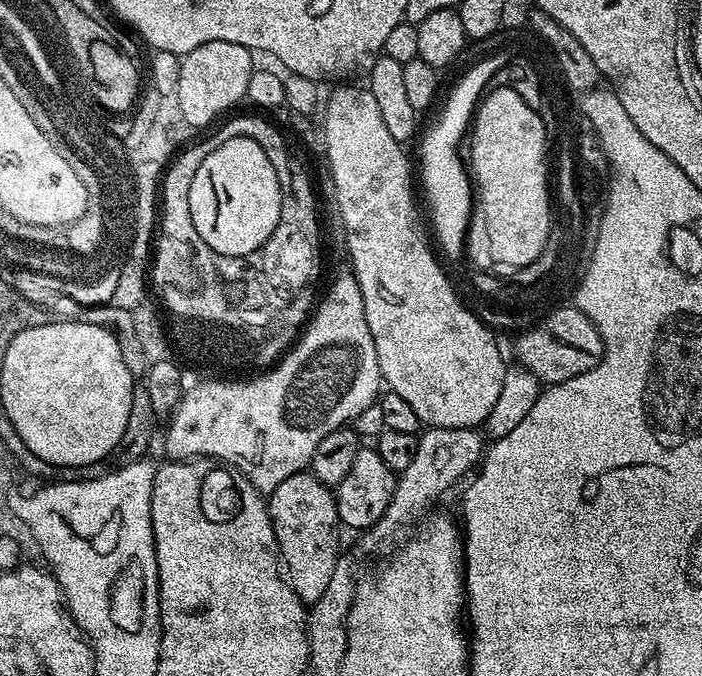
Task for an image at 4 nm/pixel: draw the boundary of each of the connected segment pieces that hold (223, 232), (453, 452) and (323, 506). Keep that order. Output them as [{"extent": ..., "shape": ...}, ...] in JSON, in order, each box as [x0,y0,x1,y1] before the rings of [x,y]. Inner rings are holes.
[{"extent":[190,136,280,256],"shape":[[[235,136],[218,150],[210,150],[206,158],[202,158],[202,166],[198,166],[198,174],[194,174],[194,182],[190,182],[190,218],[194,218],[194,227],[206,242],[218,254],[241,256],[258,250],[270,238],[274,226],[278,226],[280,217],[280,176],[270,166],[270,158],[266,150],[254,138]]]},{"extent":[367,428,486,549],"shape":[[[428,428],[419,437],[414,462],[410,462],[410,466],[406,466],[406,470],[399,473],[390,506],[386,506],[386,514],[382,514],[382,518],[373,528],[367,529],[370,547],[391,549],[397,542],[403,541],[406,536],[404,524],[415,525],[425,515],[424,507],[431,500],[438,499],[459,476],[467,477],[474,466],[481,463],[486,451],[486,440],[480,434],[474,428]]]},{"extent":[266,470,342,606],"shape":[[[305,470],[286,478],[286,482],[282,482],[271,492],[266,503],[288,585],[292,587],[294,594],[298,594],[302,603],[310,606],[318,602],[318,598],[322,598],[341,555],[342,525],[333,489],[326,487],[311,471]]]}]

